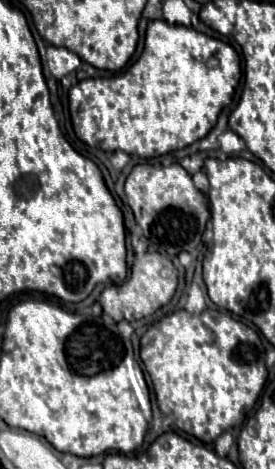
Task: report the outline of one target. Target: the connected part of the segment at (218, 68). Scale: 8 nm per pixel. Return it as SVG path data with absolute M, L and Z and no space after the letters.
M152 20L146 30L146 50L126 72L112 78L88 78L70 90L72 126L82 142L104 152L122 150L140 158L176 152L204 138L214 128L220 110L232 102L240 76L240 58L230 44L210 38L194 28Z

